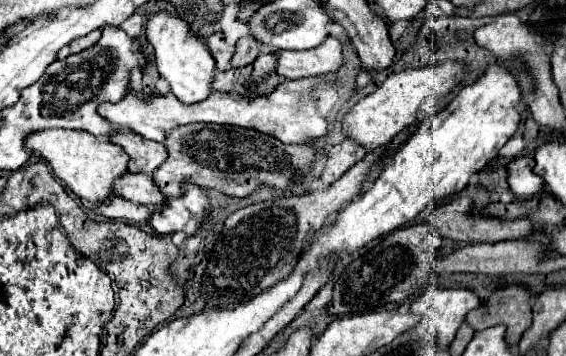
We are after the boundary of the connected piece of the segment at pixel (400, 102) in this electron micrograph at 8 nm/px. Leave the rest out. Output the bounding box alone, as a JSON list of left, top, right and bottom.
[343,61,465,149]

